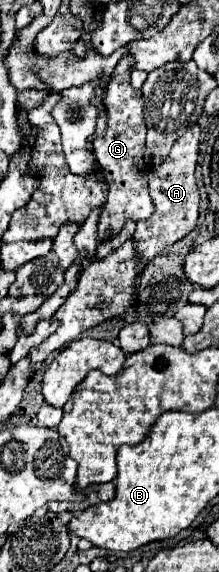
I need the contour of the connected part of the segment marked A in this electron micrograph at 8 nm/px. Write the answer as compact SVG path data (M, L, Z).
M193 124L171 148L167 160L163 160L155 170L149 172L149 194L155 204L155 212L149 220L141 220L135 230L137 248L141 248L141 264L149 264L163 248L187 236L199 218L199 194L195 182L197 166L197 148L199 148L199 126Z

